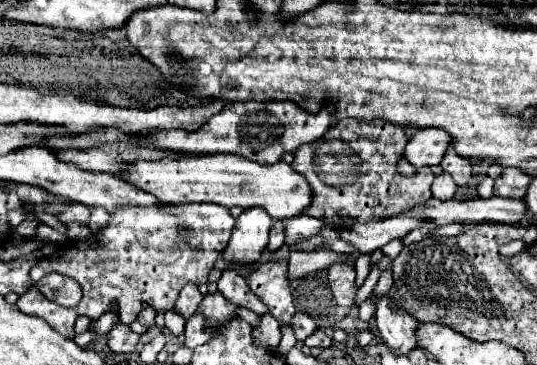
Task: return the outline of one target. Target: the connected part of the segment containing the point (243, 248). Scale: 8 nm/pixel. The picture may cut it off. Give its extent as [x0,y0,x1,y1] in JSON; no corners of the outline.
[224,208,272,264]

